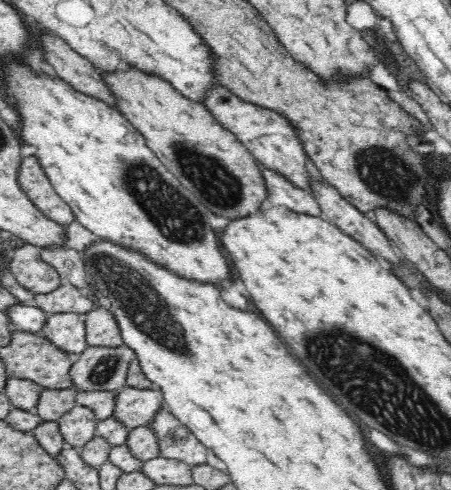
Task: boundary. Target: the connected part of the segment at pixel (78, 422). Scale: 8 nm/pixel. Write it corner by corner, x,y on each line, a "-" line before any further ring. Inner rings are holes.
76,405
57,422
65,443
71,448
80,449
96,436
95,414
87,407

